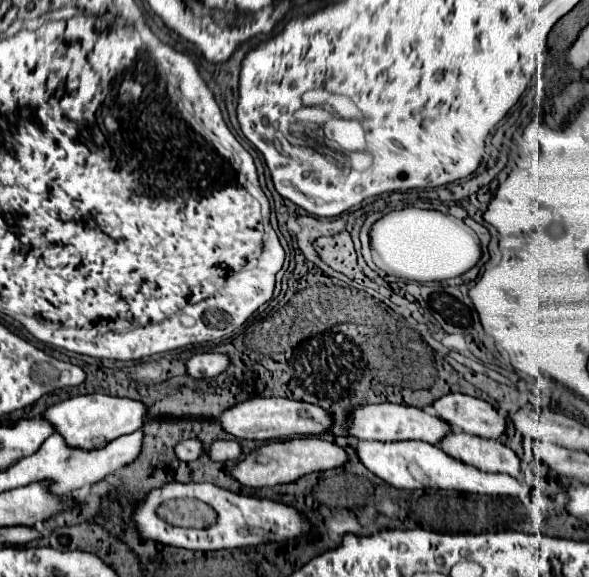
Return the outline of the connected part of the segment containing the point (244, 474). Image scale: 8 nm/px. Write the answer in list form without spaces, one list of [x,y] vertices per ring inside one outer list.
[[[294,437],[286,441],[272,441],[262,447],[256,447],[254,453],[246,455],[242,461],[238,461],[232,469],[230,475],[244,487],[274,487],[274,485],[284,485],[300,479],[302,475],[314,473],[314,471],[328,471],[334,467],[340,467],[346,463],[346,453],[334,443],[322,441],[318,437]]]

